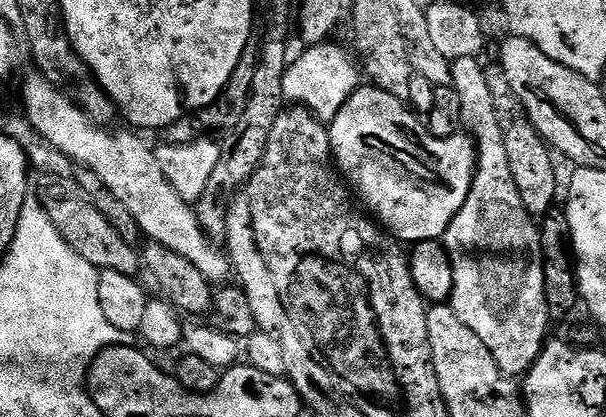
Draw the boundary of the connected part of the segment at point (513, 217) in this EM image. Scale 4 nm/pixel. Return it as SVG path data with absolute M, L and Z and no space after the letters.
M459 57L452 60L452 86L459 93L459 105L463 105L462 124L471 132L477 144L477 171L473 175L473 184L467 195L466 203L443 236L445 251L450 257L454 269L454 289L451 298L453 311L487 345L491 357L499 365L504 375L521 377L528 372L534 361L541 356L541 349L550 334L549 306L545 300L545 274L541 255L541 233L534 216L527 213L515 189L515 177L511 177L511 164L507 161L505 148L505 127L497 116L497 99L493 96L493 87L489 84L489 75L478 57Z

